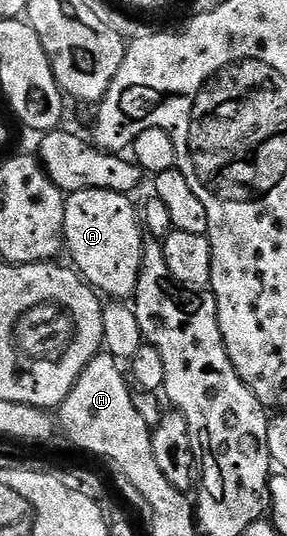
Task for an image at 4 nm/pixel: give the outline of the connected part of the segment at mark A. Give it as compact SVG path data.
M97 187L71 192L64 201L64 241L71 266L89 287L112 301L128 301L135 296L142 267L146 232L141 212L132 201L122 193Z

